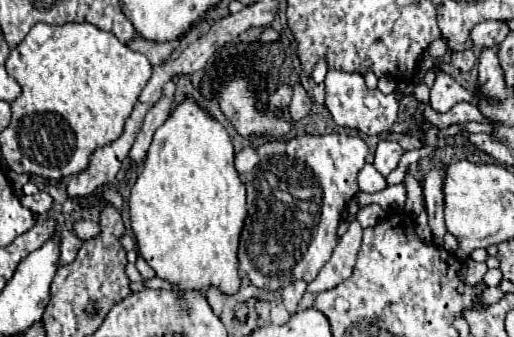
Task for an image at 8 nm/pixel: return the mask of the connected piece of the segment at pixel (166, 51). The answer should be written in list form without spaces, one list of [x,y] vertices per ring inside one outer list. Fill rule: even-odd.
[[[180,35],[180,37],[178,37],[178,39],[174,39],[174,41],[154,43],[154,41],[148,41],[148,39],[138,37],[138,39],[134,39],[134,41],[130,43],[130,47],[132,47],[134,51],[138,51],[138,53],[146,55],[146,57],[148,57],[148,61],[150,61],[152,65],[160,65],[160,63],[164,63],[164,61],[172,55],[172,51],[180,45],[180,41],[182,41],[182,39],[184,39],[184,35]]]

